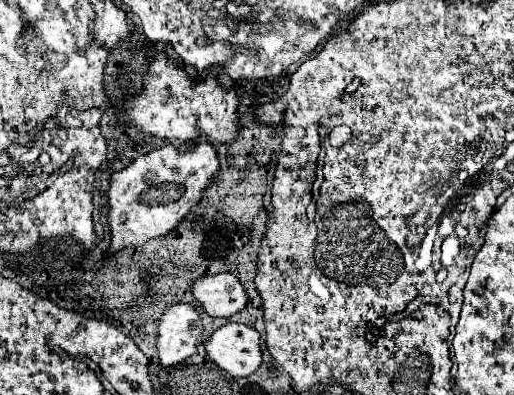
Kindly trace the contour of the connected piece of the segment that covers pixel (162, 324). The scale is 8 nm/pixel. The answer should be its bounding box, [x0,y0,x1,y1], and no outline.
[157,303,201,367]

